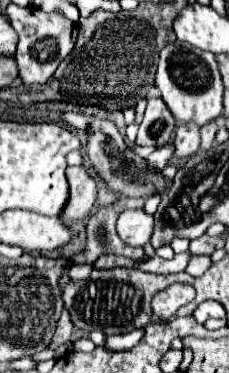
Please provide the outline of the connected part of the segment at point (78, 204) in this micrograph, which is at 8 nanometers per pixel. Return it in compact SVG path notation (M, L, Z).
M68 167L66 169L68 185L70 185L70 197L66 201L66 207L62 209L62 223L66 221L82 221L90 217L90 211L96 201L96 183L90 175L86 175L84 167Z

